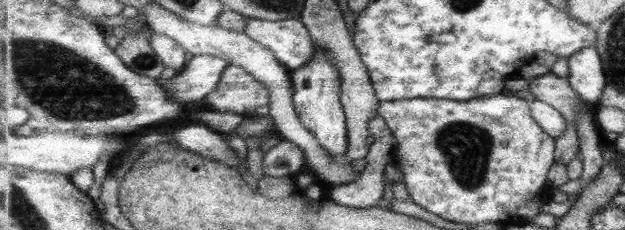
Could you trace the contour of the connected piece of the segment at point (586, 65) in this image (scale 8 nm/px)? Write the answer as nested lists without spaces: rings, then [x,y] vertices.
[[[591,46],[569,58],[570,84],[588,103],[599,106],[607,87],[607,75],[598,47]]]

